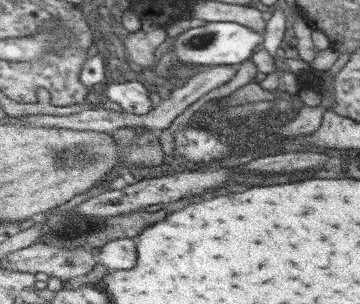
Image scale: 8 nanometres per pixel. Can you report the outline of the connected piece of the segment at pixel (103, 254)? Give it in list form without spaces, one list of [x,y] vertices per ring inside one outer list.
[[[123,238],[110,241],[97,253],[101,264],[116,270],[130,270],[138,264],[138,241]]]

